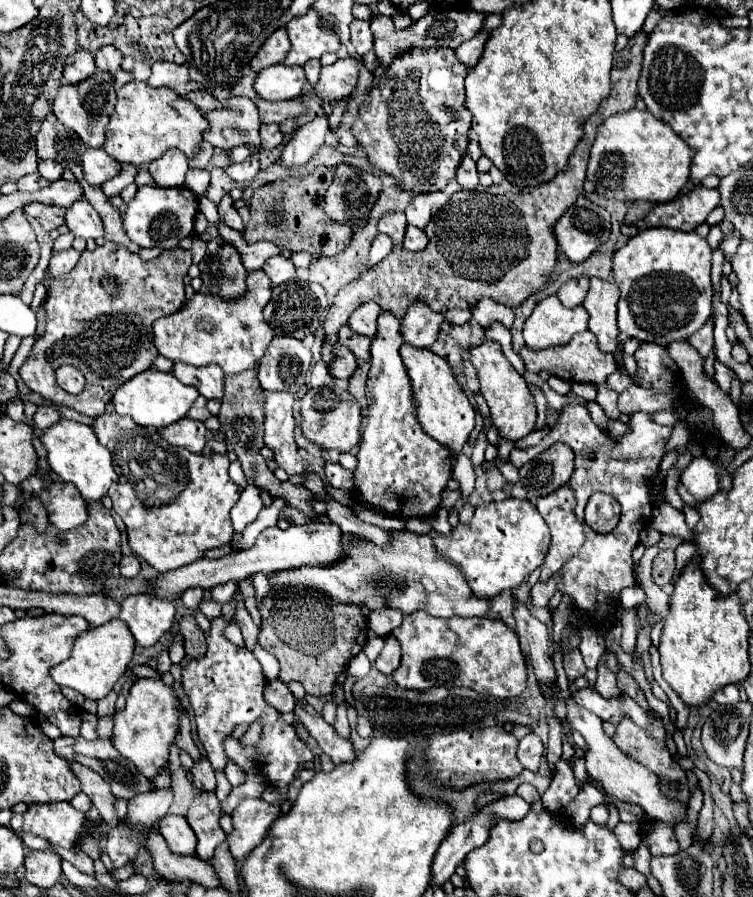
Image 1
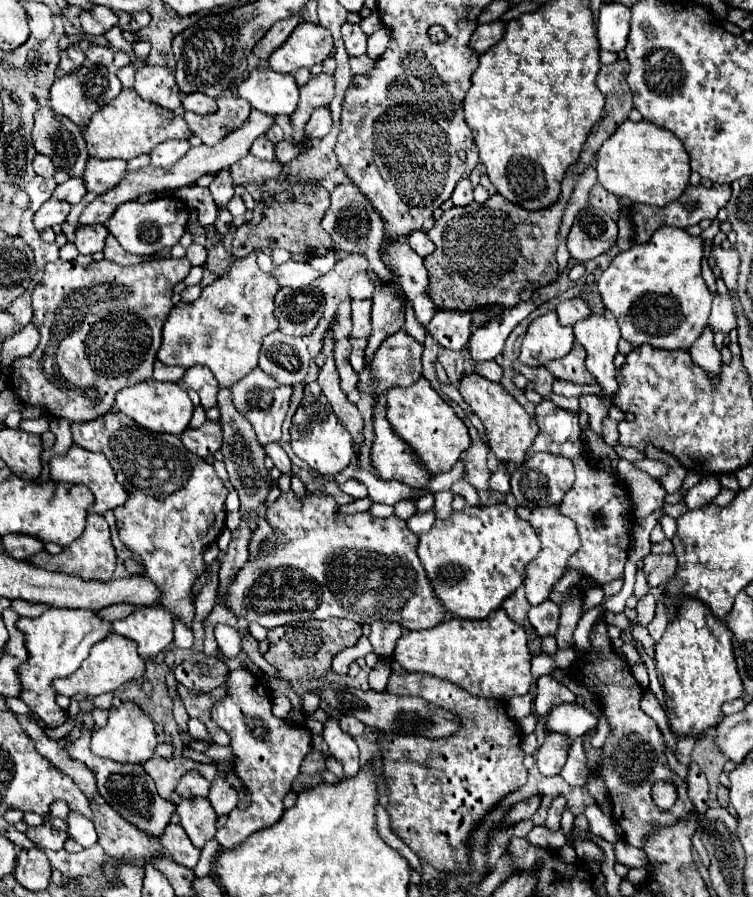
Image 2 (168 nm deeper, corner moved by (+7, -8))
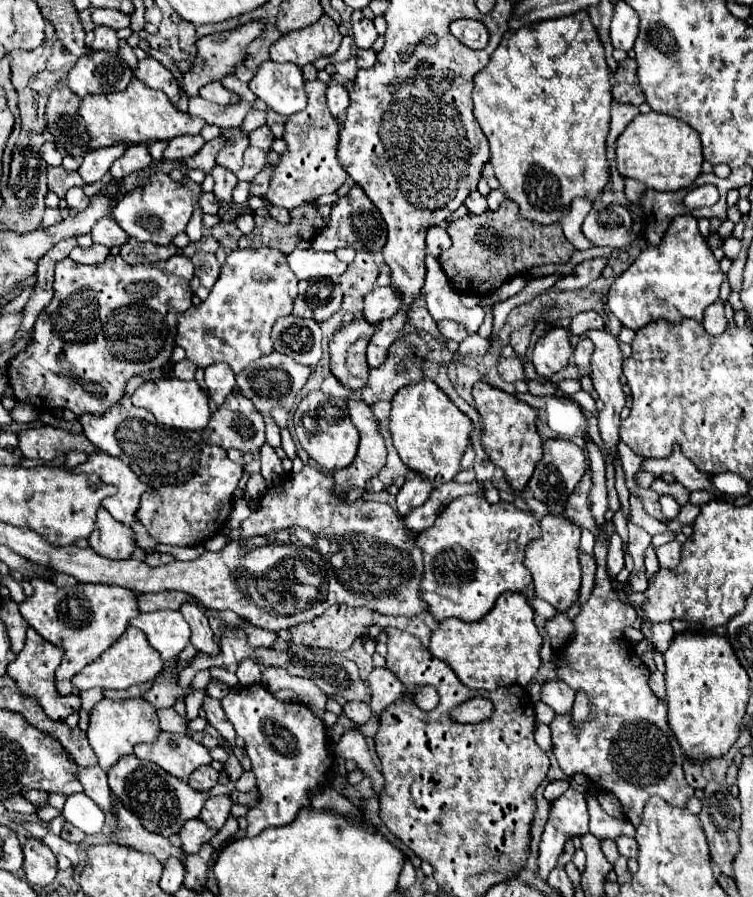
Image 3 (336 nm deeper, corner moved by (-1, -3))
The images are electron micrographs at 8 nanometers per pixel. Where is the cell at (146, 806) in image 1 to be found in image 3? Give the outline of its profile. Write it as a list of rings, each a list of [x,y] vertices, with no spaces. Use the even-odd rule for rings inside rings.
[[[160,731],[154,743],[136,745],[134,753],[144,761],[160,765],[180,779],[188,779],[196,767],[212,763],[212,757],[202,743],[196,743],[188,735],[174,735],[166,731]]]

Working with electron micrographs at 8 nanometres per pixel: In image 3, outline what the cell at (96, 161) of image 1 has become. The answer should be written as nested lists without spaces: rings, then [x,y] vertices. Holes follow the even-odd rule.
[[[128,147],[126,153],[110,167],[112,177],[122,179],[124,175],[130,175],[132,171],[140,171],[148,167],[152,161],[152,155],[148,153],[148,147]]]

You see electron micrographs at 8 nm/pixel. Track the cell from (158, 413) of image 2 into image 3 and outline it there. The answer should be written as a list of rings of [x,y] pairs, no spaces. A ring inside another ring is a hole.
[[[176,377],[142,383],[134,391],[132,403],[136,407],[148,409],[158,419],[158,423],[168,425],[168,427],[176,427],[176,429],[188,429],[188,431],[202,431],[208,425],[208,419],[212,415],[210,399],[200,389],[200,385],[196,381],[182,381],[182,379],[176,379]]]

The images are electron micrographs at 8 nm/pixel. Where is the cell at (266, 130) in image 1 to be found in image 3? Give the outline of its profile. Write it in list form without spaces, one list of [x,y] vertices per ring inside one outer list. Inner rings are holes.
[[[266,125],[260,127],[260,129],[256,129],[256,131],[252,131],[252,135],[248,135],[248,137],[250,137],[250,145],[256,145],[256,147],[260,147],[264,151],[272,149],[274,135],[272,135],[272,131]]]

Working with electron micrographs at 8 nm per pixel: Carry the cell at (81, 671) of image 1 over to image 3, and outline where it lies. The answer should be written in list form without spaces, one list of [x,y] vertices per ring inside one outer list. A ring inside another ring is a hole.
[[[128,627],[124,631],[124,635],[108,649],[100,655],[98,661],[92,661],[90,665],[86,665],[80,673],[76,673],[72,677],[72,685],[76,689],[92,689],[92,687],[100,687],[100,689],[128,689],[132,685],[138,683],[148,683],[152,681],[164,667],[164,661],[160,659],[158,651],[154,651],[148,643],[148,639],[144,639],[144,633],[140,629]]]

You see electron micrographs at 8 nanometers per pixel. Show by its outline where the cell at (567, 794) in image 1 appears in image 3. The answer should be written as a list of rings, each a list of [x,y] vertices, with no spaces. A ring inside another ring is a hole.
[[[552,679],[552,681],[544,683],[542,689],[540,689],[540,697],[558,715],[570,711],[572,709],[572,703],[574,703],[574,691],[570,689],[570,685],[566,685],[560,679]]]

